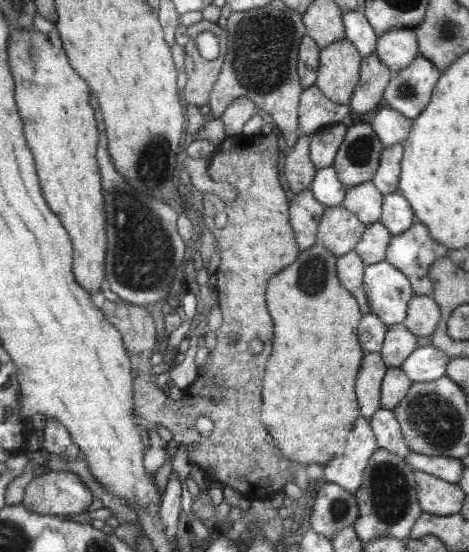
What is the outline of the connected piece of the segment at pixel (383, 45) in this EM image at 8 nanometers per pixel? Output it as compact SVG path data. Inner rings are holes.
M393 29L378 36L376 54L394 73L406 69L420 55L418 35L412 29Z

